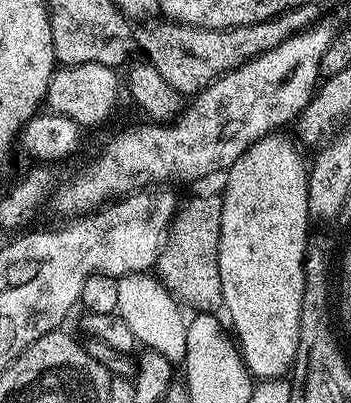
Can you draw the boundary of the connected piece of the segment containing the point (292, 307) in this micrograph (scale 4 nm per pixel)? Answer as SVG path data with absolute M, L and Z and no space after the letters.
M272 134L261 138L233 166L227 169L225 179L227 179L227 189L221 192L223 197L223 209L221 210L221 234L219 235L219 269L221 270L221 290L223 291L223 308L231 315L230 327L233 329L234 339L238 343L238 348L242 353L243 360L247 364L248 370L255 378L263 380L274 380L283 378L292 371L295 356L299 352L299 323L301 322L301 298L303 297L303 270L304 261L307 258L309 245L309 234L307 236L307 216L311 212L311 207L307 201L307 177L308 169L304 166L303 160L299 157L299 152L283 137L283 134Z

